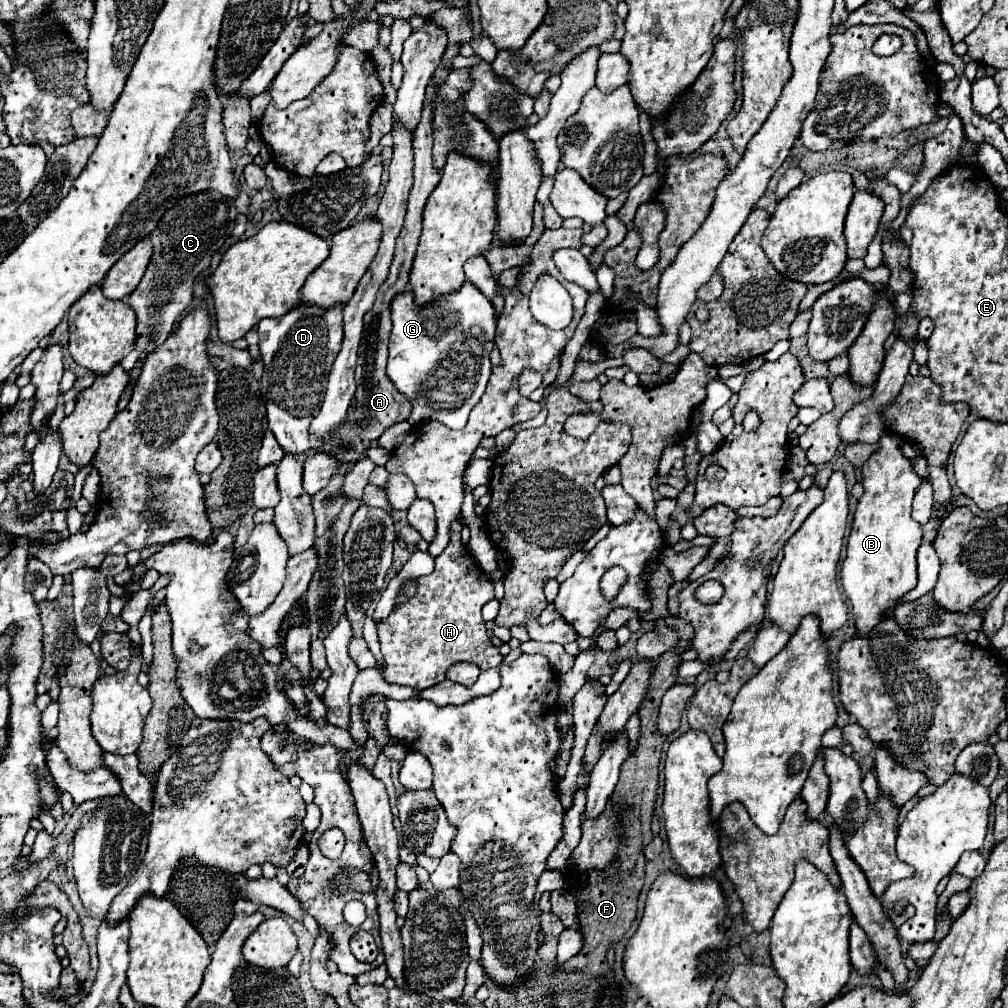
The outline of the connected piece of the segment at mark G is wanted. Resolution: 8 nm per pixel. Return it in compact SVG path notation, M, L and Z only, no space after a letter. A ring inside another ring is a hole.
M464 281L462 289L446 293L426 307L414 303L414 293L402 291L390 303L390 311L392 335L388 345L388 377L402 395L410 397L412 413L408 423L414 427L422 421L442 421L450 429L464 427L468 413L480 401L492 373L490 351L494 347L498 319L492 301L470 285L470 281ZM454 347L456 361L444 361Z

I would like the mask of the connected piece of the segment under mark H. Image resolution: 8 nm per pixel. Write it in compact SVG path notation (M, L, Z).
M456 519L452 525L458 533L450 535L448 547L436 557L436 569L428 577L418 579L416 597L394 607L390 617L378 623L378 637L386 659L384 679L388 683L428 689L444 681L446 669L458 661L474 663L482 671L502 663L502 655L486 635L482 619L482 607L494 599L494 585L462 545L462 523Z

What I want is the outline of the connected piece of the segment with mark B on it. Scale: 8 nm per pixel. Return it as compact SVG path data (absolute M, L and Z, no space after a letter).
M880 437L880 451L874 453L862 467L864 495L854 513L852 533L848 537L848 551L842 563L842 585L852 603L854 623L858 635L868 635L918 583L916 551L922 541L922 525L910 517L912 499L922 483L914 473L910 459L906 459L892 437Z

